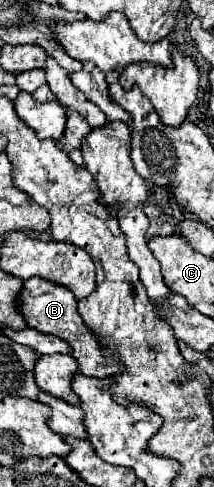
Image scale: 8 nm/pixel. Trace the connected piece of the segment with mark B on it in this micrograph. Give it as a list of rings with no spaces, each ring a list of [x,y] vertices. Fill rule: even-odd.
[[[37,277],[27,279],[23,283],[23,291],[19,295],[19,307],[27,315],[29,327],[33,327],[33,329],[37,329],[41,333],[57,335],[57,337],[65,339],[71,345],[71,349],[73,349],[71,355],[77,359],[79,371],[85,373],[87,377],[107,379],[107,377],[121,375],[125,371],[125,367],[123,367],[123,363],[119,361],[117,355],[105,357],[105,353],[101,349],[101,343],[99,343],[99,337],[93,331],[89,331],[89,327],[81,319],[79,311],[77,311],[77,297],[67,287],[61,287],[57,283],[37,279]]]

